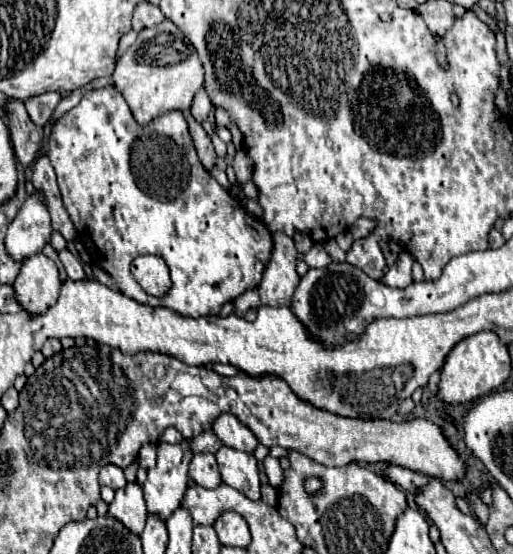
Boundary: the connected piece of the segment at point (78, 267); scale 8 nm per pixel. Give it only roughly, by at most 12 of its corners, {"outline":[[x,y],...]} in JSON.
{"outline":[[68,249],[58,257],[70,279],[86,277],[82,261]]}

